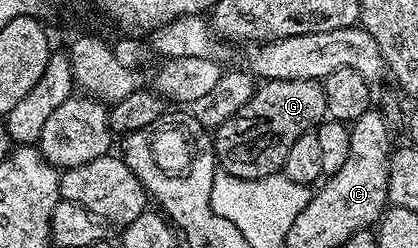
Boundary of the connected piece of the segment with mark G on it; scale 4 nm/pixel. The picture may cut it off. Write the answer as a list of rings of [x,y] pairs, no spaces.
[[[270,79],[255,88],[253,96],[232,117],[222,121],[212,135],[219,170],[239,179],[275,175],[286,161],[286,152],[302,133],[325,118],[324,84],[318,79]]]

